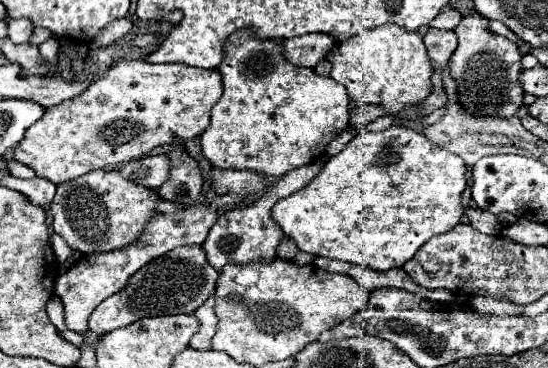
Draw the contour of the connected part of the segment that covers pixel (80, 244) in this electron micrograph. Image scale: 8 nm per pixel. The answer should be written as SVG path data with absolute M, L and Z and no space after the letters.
M99 169L95 173L85 173L75 181L57 185L49 213L53 217L55 233L61 235L69 247L81 255L91 255L131 245L141 235L147 219L157 213L155 207L159 199L161 197L153 189L125 179L117 169Z

